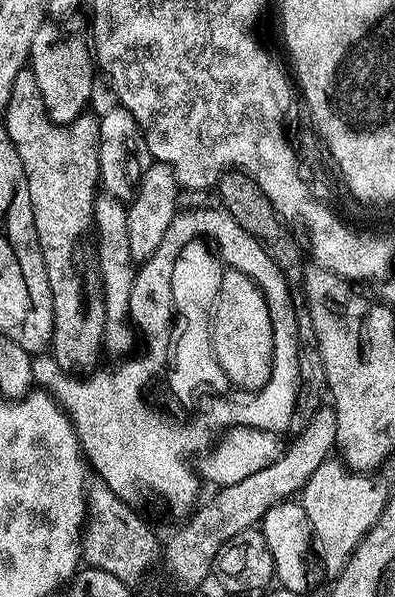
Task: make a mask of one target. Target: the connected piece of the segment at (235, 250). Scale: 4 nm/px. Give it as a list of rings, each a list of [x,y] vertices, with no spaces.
[[[214,207],[211,209],[191,209],[180,210],[171,221],[171,226],[167,227],[163,240],[159,247],[150,255],[146,261],[142,262],[134,272],[133,285],[131,289],[131,299],[129,300],[130,318],[139,326],[140,332],[145,334],[149,330],[149,313],[157,317],[157,313],[175,313],[174,301],[172,299],[171,278],[173,268],[179,253],[188,243],[201,238],[212,239],[215,237],[219,243],[217,251],[221,261],[231,269],[239,270],[248,275],[258,286],[268,303],[271,323],[273,324],[273,373],[269,376],[268,383],[260,389],[261,405],[265,405],[265,421],[257,421],[257,405],[253,405],[253,417],[245,413],[245,425],[252,425],[258,429],[261,425],[283,425],[288,430],[285,421],[291,423],[292,404],[286,397],[277,398],[277,381],[294,384],[299,375],[299,351],[301,350],[300,323],[298,321],[299,311],[297,311],[293,297],[292,288],[289,281],[282,273],[274,259],[265,250],[261,241],[244,231],[239,223],[235,222],[231,214],[225,209]]]

